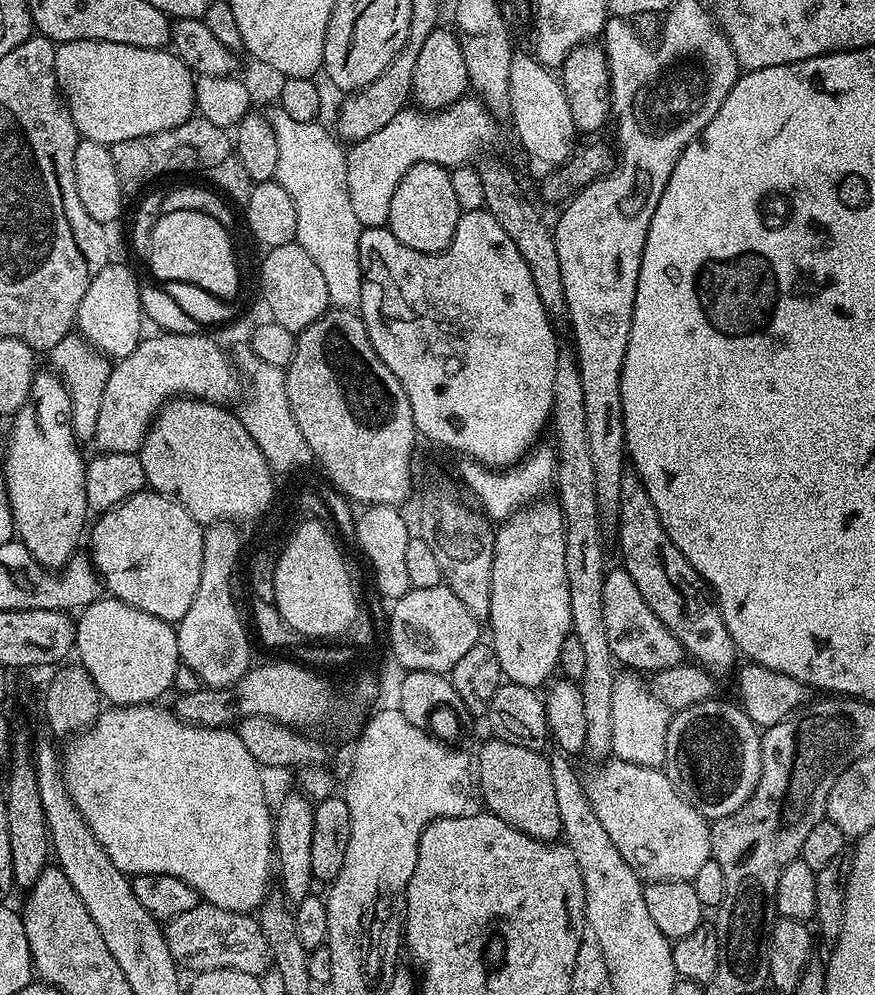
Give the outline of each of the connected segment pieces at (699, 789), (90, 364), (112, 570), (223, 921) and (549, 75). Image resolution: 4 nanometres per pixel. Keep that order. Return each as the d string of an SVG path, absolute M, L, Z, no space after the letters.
M717 698L704 700L677 711L669 719L666 730L666 754L662 771L670 778L670 782L676 787L680 797L712 822L734 814L734 810L738 810L747 802L750 794L754 794L754 790L758 786L762 766L761 733L752 723L752 719L745 714L744 709L735 703L732 704L723 704Z
M69 334L47 353L51 371L55 372L70 394L72 432L77 441L95 441L98 430L98 409L102 407L102 393L106 391L106 378L110 378L112 364L109 357L93 348L83 336Z
M151 490L135 492L109 512L99 513L95 520L90 528L90 559L107 595L138 610L146 610L146 614L154 614L154 618L179 622L186 610L190 610L190 602L194 602L194 590L198 590L198 578L202 578L202 525L178 501Z
M207 902L197 903L194 910L186 910L186 914L178 914L173 920L163 925L164 937L170 946L170 954L176 959L181 969L189 970L192 974L212 970L238 970L245 974L259 977L270 968L270 953L268 943L260 929L259 919L255 915L243 912L222 910Z
M513 53L510 66L511 123L523 148L548 166L565 163L575 151L577 128L572 120L561 81L531 53Z

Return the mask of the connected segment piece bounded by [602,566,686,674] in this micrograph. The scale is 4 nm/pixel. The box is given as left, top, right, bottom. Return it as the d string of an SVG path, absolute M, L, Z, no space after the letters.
M623 566L609 571L604 577L602 586L602 622L606 622L606 642L610 642L613 661L625 664L625 669L635 670L637 673L655 674L670 667L685 663L684 648L666 630L662 618L646 606L646 598L638 594L638 586L634 586L634 578L626 574Z

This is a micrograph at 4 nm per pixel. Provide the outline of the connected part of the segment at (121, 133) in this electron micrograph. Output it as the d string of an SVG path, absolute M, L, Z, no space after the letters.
M75 40L56 44L54 70L56 85L83 139L111 146L126 138L170 130L193 119L194 73L172 50Z

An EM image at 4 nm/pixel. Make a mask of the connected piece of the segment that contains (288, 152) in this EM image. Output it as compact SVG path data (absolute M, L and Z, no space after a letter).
M279 110L273 111L270 119L274 126L274 134L278 138L278 170L274 179L282 186L282 190L286 190L286 194L290 194L290 199L294 202L294 214L298 214L298 230L296 231L295 243L302 246L302 250L306 250L306 254L310 254L310 258L314 258L314 263L318 266L319 272L322 273L326 281L326 294L328 295L329 305L336 310L356 310L360 307L360 299L362 298L362 270L360 269L360 255L358 254L358 238L361 234L360 223L358 217L354 214L354 210L350 207L350 194L346 190L346 148L343 143L325 125L311 120L310 122L294 122L294 118L290 118L290 114Z

